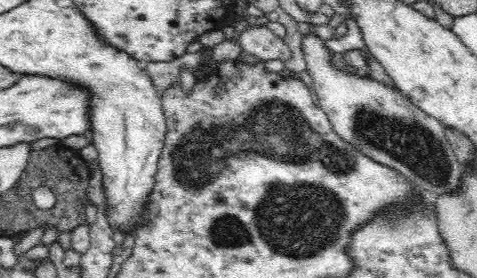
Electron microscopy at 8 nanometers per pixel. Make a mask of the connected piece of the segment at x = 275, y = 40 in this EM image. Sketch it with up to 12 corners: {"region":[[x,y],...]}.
{"region":[[268,27],[240,34],[243,50],[265,60],[290,60],[293,52]]}

